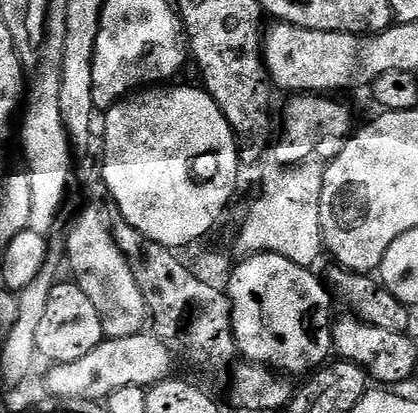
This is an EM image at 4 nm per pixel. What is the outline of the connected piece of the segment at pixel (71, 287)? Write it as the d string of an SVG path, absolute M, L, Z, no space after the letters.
M59 280L55 282L52 292L48 296L48 308L44 311L44 320L40 320L40 328L36 328L36 348L39 359L59 366L72 364L72 360L81 360L92 352L106 338L106 333L100 320L100 312L96 312L92 300L80 288L77 281Z

